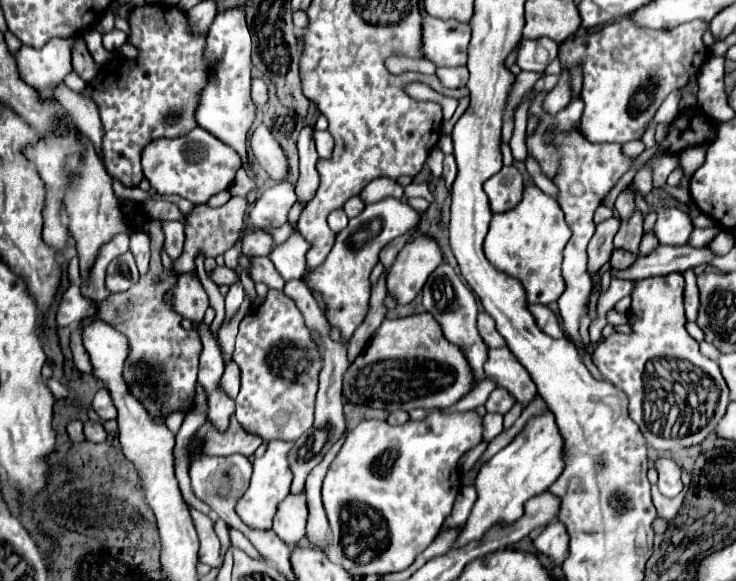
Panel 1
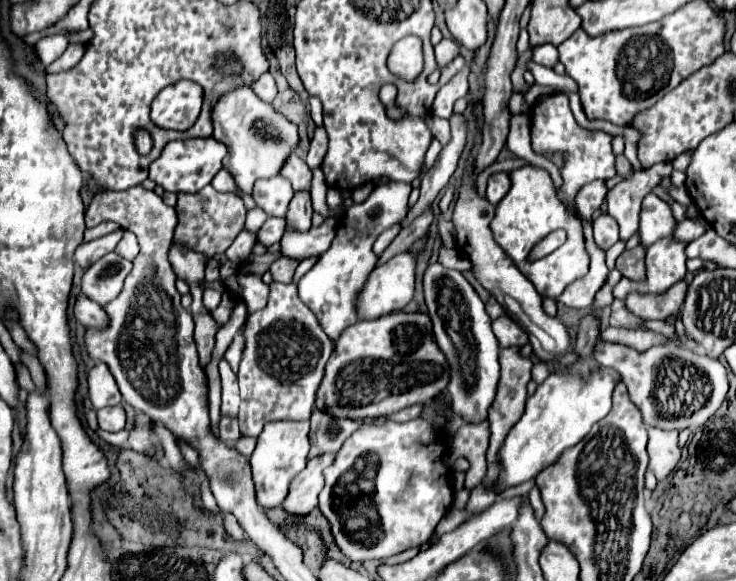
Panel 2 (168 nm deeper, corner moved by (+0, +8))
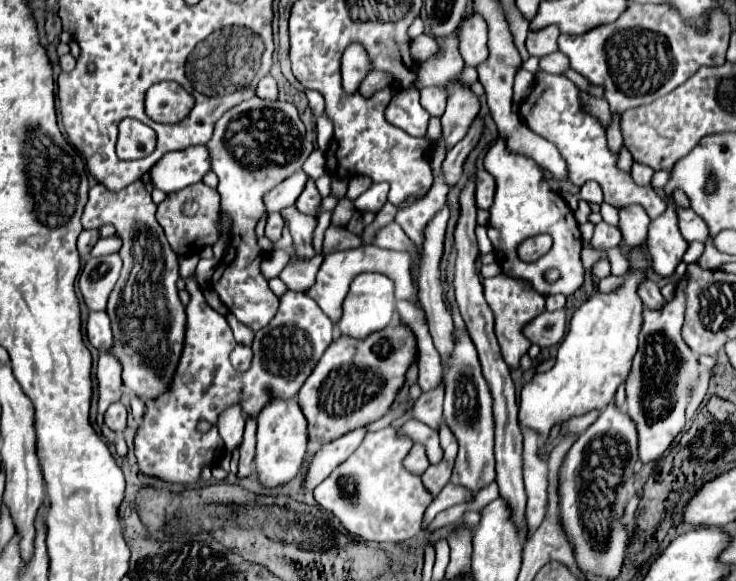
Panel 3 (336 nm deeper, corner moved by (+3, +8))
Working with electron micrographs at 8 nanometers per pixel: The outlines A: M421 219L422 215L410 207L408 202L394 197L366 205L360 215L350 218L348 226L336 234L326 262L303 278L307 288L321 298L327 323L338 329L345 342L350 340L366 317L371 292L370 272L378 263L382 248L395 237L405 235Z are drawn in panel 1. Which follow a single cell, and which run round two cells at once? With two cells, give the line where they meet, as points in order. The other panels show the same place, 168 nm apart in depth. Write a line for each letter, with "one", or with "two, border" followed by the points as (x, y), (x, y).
A: one

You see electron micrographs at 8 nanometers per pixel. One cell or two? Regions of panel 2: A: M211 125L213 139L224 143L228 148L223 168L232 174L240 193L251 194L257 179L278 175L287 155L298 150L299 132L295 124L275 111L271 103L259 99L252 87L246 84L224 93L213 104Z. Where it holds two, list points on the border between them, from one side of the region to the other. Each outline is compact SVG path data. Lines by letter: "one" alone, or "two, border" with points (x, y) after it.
A: one

